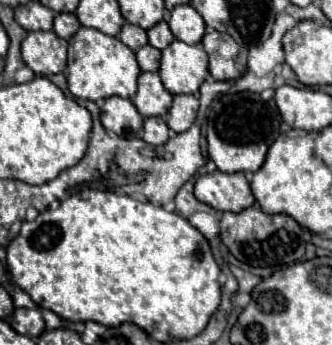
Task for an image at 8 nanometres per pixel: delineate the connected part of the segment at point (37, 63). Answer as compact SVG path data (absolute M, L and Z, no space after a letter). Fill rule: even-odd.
M30 31L22 41L22 59L36 75L62 73L66 69L66 47L68 41L56 37L54 31Z

